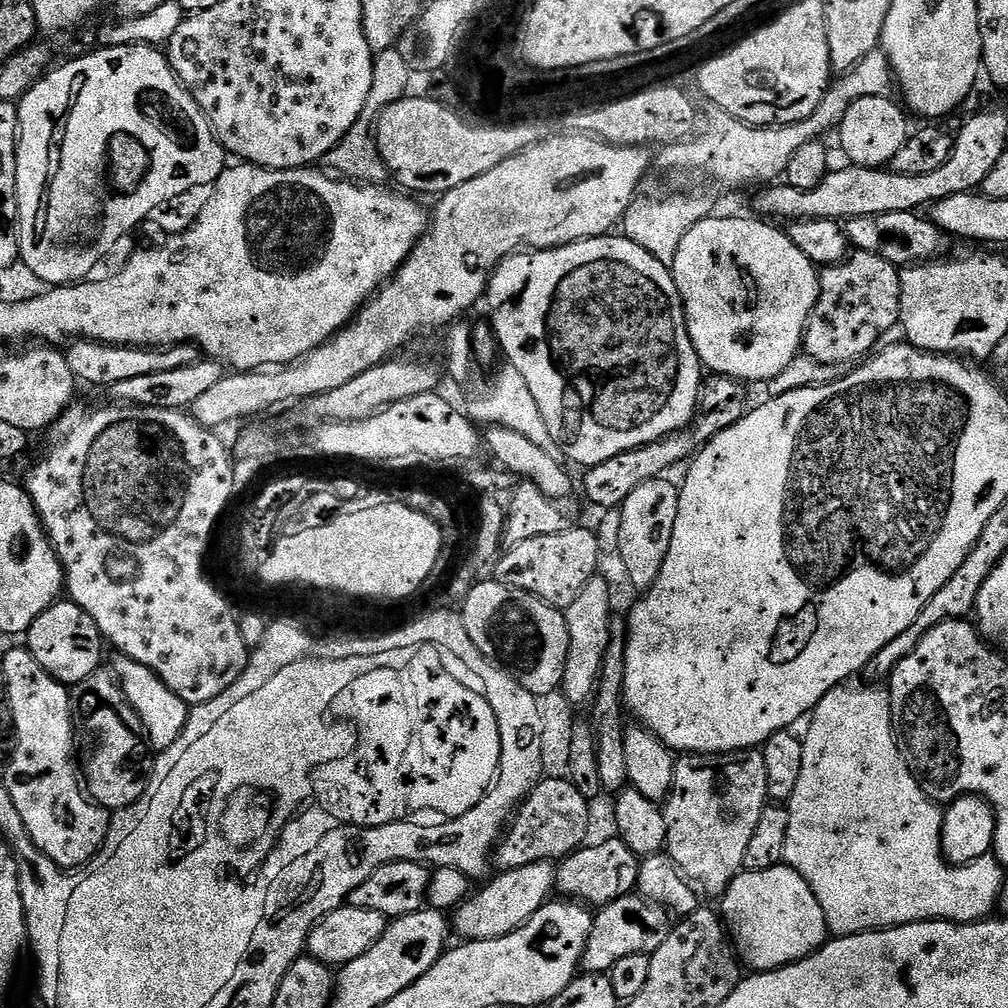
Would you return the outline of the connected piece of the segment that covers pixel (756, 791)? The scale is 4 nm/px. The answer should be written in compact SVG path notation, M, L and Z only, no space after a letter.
M763 751L681 755L674 770L672 793L662 805L668 835L667 855L671 856L676 869L683 874L685 880L699 889L705 897L723 897L732 879L740 875L744 868L746 846L750 846L750 838L754 838L754 830L758 827L758 818L762 818L762 810L768 803Z

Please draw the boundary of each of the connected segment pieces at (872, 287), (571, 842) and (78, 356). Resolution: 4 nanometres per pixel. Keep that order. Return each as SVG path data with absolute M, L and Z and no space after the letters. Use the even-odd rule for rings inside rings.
M857 251L846 262L821 267L820 293L804 327L803 355L839 366L867 357L881 343L881 336L900 323L900 273L901 269L886 258Z
M567 778L541 779L524 797L499 841L494 852L494 864L500 872L518 870L522 866L559 862L566 856L585 847L589 839L588 827L592 824L592 812L588 809L589 797L583 796Z
M81 339L67 345L66 355L77 381L81 385L93 384L100 390L107 390L114 386L114 382L126 382L126 378L162 374L162 370L178 370L182 366L197 364L202 358L201 349L195 344L174 344L171 348L133 348L131 344L101 344L99 340Z

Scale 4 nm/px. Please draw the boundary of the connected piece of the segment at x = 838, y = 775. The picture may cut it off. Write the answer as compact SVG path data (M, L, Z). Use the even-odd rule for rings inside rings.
M841 686L839 688L831 688L826 695L818 702L818 706L810 714L807 721L808 733L803 733L804 749L802 750L802 770L798 774L798 787L795 788L794 794L786 802L788 817L790 818L790 830L786 834L786 850L784 851L784 863L792 868L798 874L802 874L802 878L806 878L806 882L810 886L812 896L818 898L818 906L822 906L822 914L826 914L826 922L828 923L828 931L833 937L853 936L854 934L862 934L863 932L881 932L884 928L897 928L903 924L917 924L923 920L948 920L951 924L975 924L977 920L989 919L997 911L1000 902L1000 891L1006 882L1005 865L996 859L995 855L989 854L978 858L973 864L955 865L949 864L944 859L944 851L942 850L942 826L944 818L942 815L941 805L935 800L930 800L928 795L922 790L922 786L916 781L916 775L910 770L910 766L906 766L906 762L900 753L900 747L896 741L896 732L892 729L892 698L887 691L884 692L880 688L848 688L852 686Z

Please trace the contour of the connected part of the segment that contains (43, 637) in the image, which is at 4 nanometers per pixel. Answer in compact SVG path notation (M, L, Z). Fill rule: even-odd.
M57 602L43 612L26 633L26 647L32 657L46 670L59 684L75 686L101 671L104 660L106 641L98 630L94 618L86 614L76 604L71 602Z

